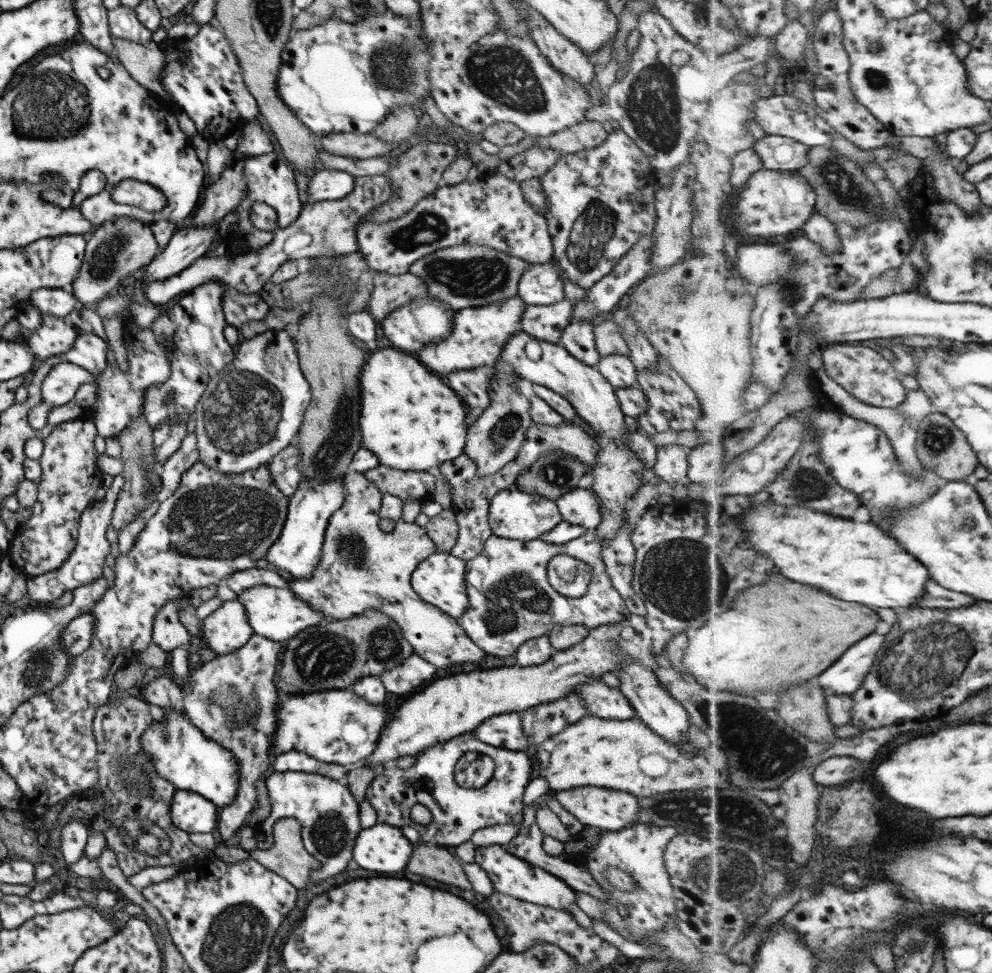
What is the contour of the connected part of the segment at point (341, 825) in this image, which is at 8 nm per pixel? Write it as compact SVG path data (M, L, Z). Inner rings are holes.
M270 771L264 782L271 811L253 827L256 848L265 851L273 846L271 828L276 820L295 818L299 822L303 848L313 860L319 862L319 868L309 872L309 882L320 882L343 872L347 861L352 859L351 846L361 831L357 802L344 781L305 772Z

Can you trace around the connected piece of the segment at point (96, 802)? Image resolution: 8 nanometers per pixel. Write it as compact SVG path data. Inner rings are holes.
M118 691L115 694L115 702L107 702L96 708L92 721L92 734L96 745L96 772L98 780L96 786L77 792L63 804L58 813L56 825L49 830L47 840L43 844L50 848L60 847L61 827L71 817L81 817L88 831L101 833L106 841L107 849L113 851L117 858L118 868L126 877L149 868L149 866L171 866L185 859L212 859L211 851L197 848L188 840L186 832L173 826L169 814L169 805L175 788L165 780L162 780L153 771L149 764L149 758L140 750L140 735L151 725L153 720L149 717L146 702L142 701L134 692ZM127 818L145 818L151 820L165 832L170 841L170 849L164 854L148 855L140 854L123 843L117 830L121 828L121 822Z

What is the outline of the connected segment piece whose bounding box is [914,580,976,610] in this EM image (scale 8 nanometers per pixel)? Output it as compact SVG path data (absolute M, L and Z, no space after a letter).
M929 580L928 588L925 589L925 596L917 601L915 608L939 608L943 610L955 610L955 608L965 608L971 606L976 601L973 596L955 592L943 588L933 580Z

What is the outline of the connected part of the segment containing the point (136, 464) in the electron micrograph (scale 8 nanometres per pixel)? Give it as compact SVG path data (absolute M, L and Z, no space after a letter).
M137 415L133 417L127 427L121 429L117 433L117 442L121 447L121 452L118 460L121 460L123 486L118 492L117 499L112 509L110 524L113 526L115 532L119 531L121 527L125 527L125 523L129 523L137 513L149 504L152 504L159 489L161 489L161 480L159 478L159 465L157 460L153 458L153 436L152 430L148 427L145 417Z

